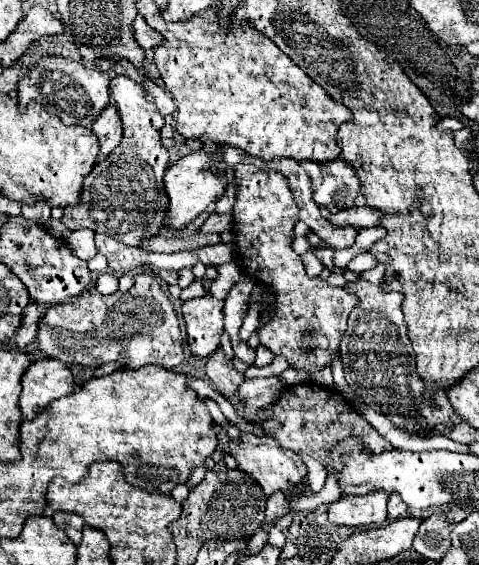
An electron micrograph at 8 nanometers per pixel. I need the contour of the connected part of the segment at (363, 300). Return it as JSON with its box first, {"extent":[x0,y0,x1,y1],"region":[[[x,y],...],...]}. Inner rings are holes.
{"extent":[340,279,460,437],"region":[[[360,279],[356,283],[346,283],[344,289],[358,297],[358,305],[352,309],[352,313],[348,317],[348,329],[340,341],[340,359],[342,359],[344,373],[346,373],[346,383],[352,387],[352,391],[368,407],[386,415],[396,427],[400,427],[412,435],[428,437],[428,429],[438,423],[450,423],[450,425],[460,423],[460,417],[456,415],[446,393],[438,393],[438,397],[434,397],[434,403],[438,405],[438,409],[424,403],[424,385],[416,373],[416,357],[414,357],[414,349],[408,339],[406,321],[404,321],[404,315],[400,309],[402,293],[382,293],[380,285],[372,285],[370,281],[364,281],[364,279]]]}

